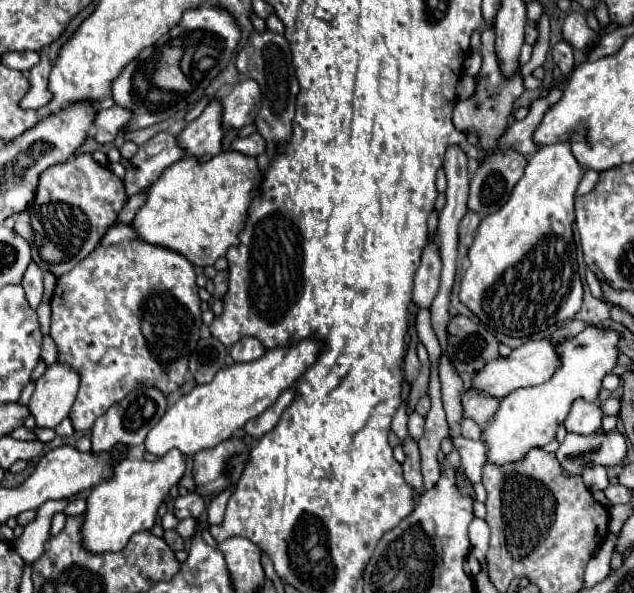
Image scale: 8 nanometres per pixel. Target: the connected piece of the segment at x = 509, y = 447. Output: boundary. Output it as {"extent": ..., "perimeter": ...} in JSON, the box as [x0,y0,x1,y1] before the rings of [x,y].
{"extent":[482,325,618,465],"perimeter":[[[590,325],[576,337],[566,339],[558,345],[558,353],[562,355],[562,367],[542,385],[518,389],[506,395],[500,403],[498,413],[482,431],[482,439],[486,443],[488,461],[502,465],[510,461],[518,461],[532,447],[544,447],[554,439],[558,423],[562,423],[568,415],[568,409],[574,399],[582,397],[586,401],[596,401],[598,391],[602,387],[602,377],[616,365],[618,349],[616,349],[618,333],[608,329],[596,329]]]}

